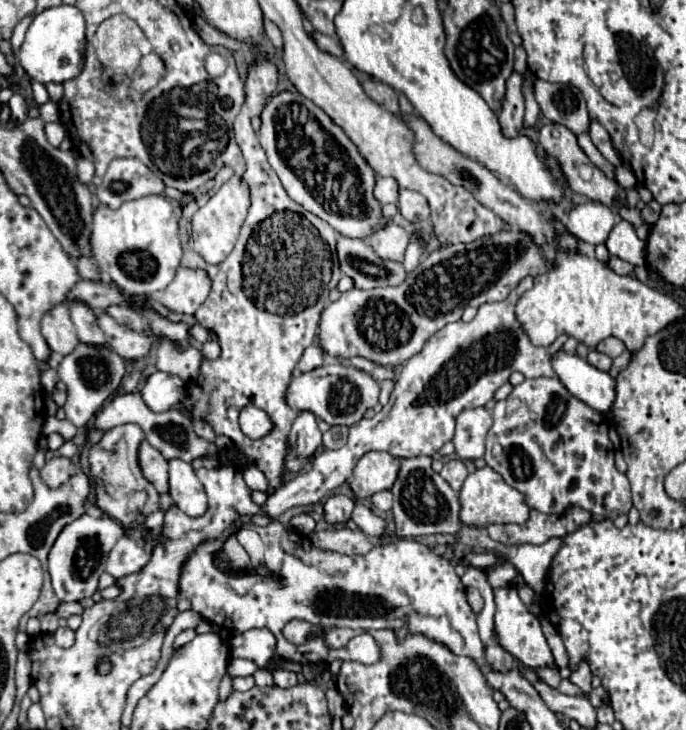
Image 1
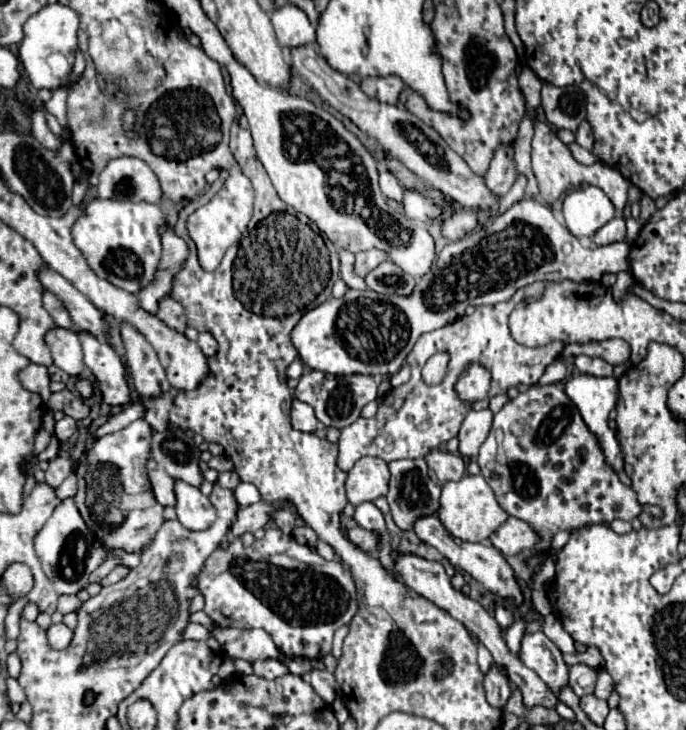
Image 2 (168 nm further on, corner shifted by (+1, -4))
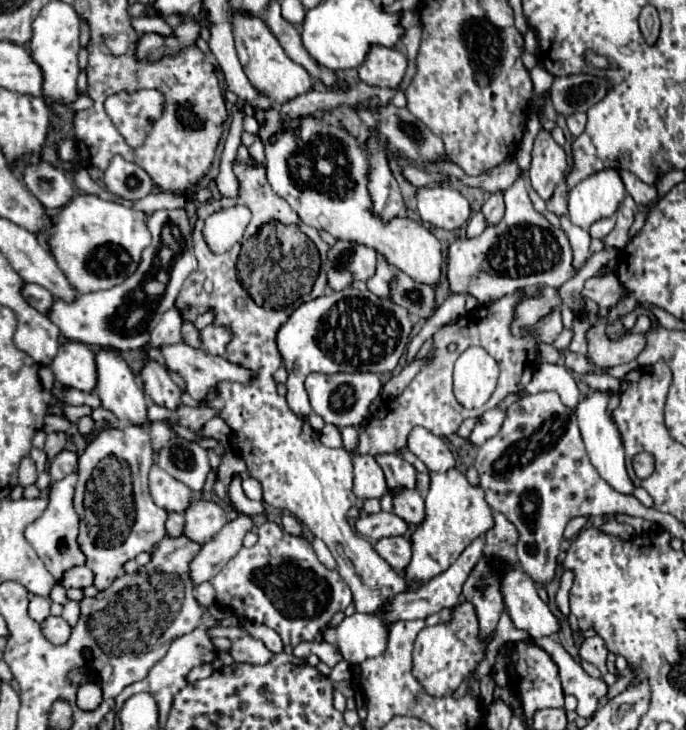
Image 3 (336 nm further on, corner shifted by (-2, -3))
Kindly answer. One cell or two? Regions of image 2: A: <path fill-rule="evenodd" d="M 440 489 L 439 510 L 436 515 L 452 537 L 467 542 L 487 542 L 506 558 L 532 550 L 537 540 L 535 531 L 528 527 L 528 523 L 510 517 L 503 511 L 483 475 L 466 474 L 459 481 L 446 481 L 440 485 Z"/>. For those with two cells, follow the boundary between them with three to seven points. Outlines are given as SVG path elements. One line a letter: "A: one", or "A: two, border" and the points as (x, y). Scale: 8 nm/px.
A: two, border (509, 517), (487, 538), (487, 541)

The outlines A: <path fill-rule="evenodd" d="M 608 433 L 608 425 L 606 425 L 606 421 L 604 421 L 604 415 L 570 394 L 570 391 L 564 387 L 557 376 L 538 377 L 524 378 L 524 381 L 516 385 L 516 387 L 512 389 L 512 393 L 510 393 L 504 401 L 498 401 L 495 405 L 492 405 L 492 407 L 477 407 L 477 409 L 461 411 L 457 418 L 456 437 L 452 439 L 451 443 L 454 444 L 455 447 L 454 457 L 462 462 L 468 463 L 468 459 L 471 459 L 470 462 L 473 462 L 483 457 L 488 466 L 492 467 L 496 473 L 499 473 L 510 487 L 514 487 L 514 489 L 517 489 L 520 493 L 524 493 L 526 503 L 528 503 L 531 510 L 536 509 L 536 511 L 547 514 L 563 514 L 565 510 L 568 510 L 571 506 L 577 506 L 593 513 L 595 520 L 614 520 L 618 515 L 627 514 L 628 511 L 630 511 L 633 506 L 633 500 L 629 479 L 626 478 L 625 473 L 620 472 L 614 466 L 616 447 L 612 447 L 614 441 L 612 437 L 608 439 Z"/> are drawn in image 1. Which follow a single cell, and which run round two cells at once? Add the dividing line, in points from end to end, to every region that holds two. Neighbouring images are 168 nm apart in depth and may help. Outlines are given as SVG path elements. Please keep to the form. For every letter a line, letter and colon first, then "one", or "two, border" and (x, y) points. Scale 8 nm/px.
A: two, border (490, 407), (492, 422), (485, 437), (483, 456)

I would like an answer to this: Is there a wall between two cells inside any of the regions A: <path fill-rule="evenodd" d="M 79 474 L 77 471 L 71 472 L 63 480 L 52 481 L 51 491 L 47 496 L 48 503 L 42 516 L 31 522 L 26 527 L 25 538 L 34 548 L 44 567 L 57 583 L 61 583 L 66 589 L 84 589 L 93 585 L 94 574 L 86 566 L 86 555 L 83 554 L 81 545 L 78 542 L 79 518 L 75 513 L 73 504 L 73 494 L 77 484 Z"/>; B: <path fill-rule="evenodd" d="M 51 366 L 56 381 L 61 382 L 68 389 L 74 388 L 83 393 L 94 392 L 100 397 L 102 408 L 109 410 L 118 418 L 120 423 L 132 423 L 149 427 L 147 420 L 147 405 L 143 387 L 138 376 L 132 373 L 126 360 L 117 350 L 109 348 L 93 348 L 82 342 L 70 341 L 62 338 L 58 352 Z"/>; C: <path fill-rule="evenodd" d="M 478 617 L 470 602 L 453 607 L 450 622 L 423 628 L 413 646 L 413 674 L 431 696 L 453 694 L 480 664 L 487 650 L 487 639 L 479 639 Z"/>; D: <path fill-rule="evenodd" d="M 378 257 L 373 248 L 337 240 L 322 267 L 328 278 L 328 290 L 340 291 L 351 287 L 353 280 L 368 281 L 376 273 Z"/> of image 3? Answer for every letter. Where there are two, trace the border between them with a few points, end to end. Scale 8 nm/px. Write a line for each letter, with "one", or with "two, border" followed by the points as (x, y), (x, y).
A: two, border (85, 565), (78, 565), (68, 569), (63, 574), (61, 582)
B: two, border (95, 348), (96, 380), (93, 391)
C: one
D: one

